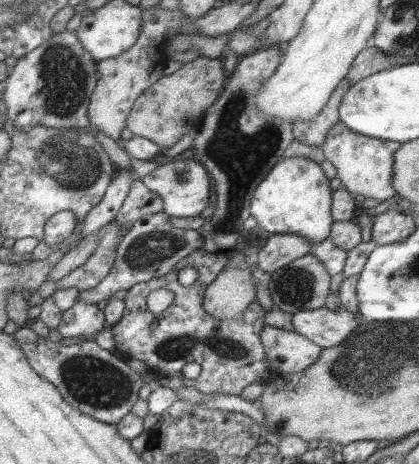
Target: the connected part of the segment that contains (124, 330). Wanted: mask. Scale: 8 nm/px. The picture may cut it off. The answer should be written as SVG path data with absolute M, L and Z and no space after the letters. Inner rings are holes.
M201 248L196 249L196 251L192 251L190 255L186 255L186 257L176 262L175 266L166 273L166 275L155 277L129 287L123 298L124 314L110 329L112 330L115 341L112 347L125 353L129 359L139 359L143 361L149 367L150 372L167 378L176 377L177 379L181 379L184 386L190 386L202 393L213 394L220 391L223 394L239 395L246 385L253 381L261 380L267 372L264 346L261 344L261 339L259 338L262 327L264 327L265 324L263 319L264 312L259 303L256 302L256 298L252 303L248 303L248 307L242 312L242 316L228 320L212 318L212 316L206 314L204 308L202 308L201 301L205 287L223 270L223 267L229 261L230 257L227 252L209 253ZM186 266L196 269L198 278L191 285L182 286L178 284L176 274L179 269ZM160 288L170 290L173 293L173 300L168 309L164 309L160 314L152 314L148 310L148 295L150 291ZM152 323L156 323L156 329L150 330ZM190 362L198 363L201 367L200 373L195 379L184 378L180 370L185 363Z

